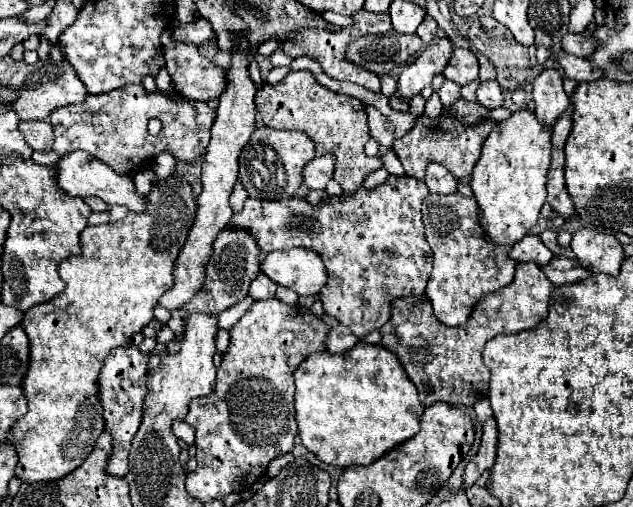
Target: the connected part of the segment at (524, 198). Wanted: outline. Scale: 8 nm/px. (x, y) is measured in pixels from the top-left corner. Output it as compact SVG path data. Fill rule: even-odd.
M517 110L509 120L499 122L489 138L483 144L481 156L471 172L469 186L473 188L473 196L479 204L479 224L483 228L483 236L501 246L513 246L523 236L527 236L529 228L537 224L541 206L545 204L545 178L551 164L551 128L543 128L531 110Z

